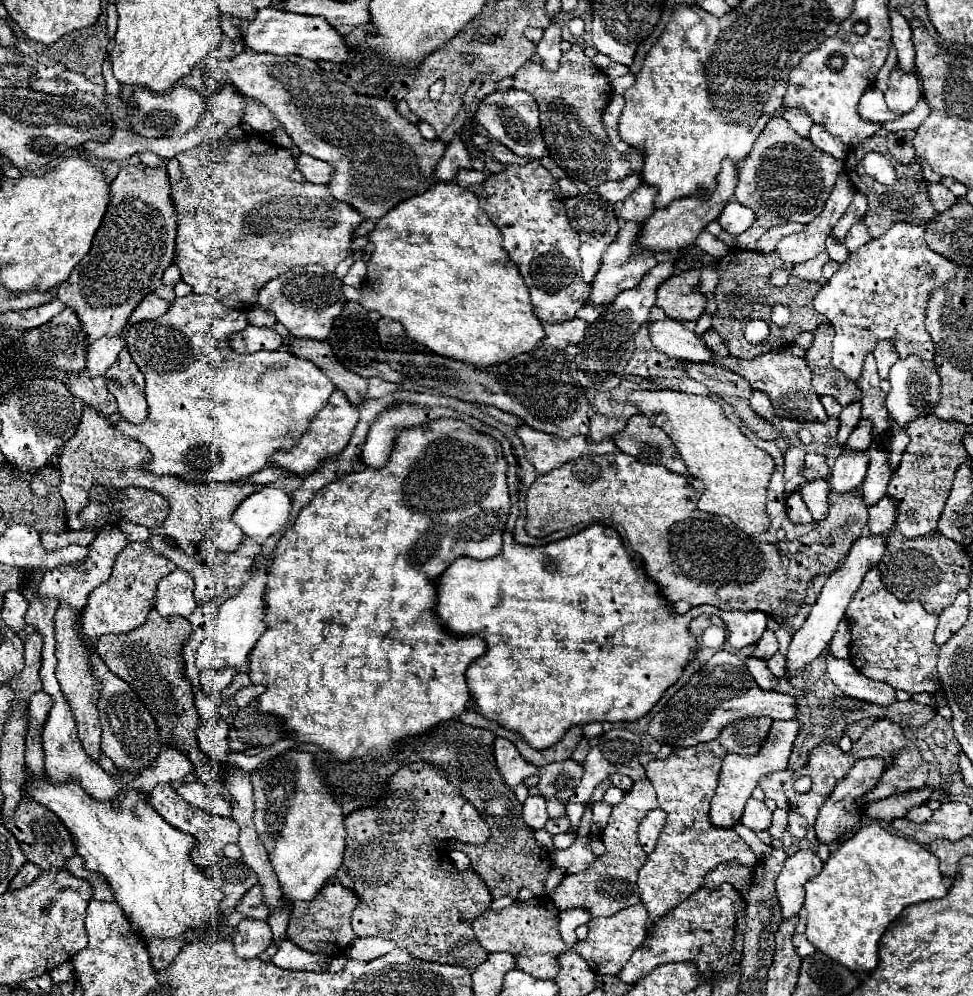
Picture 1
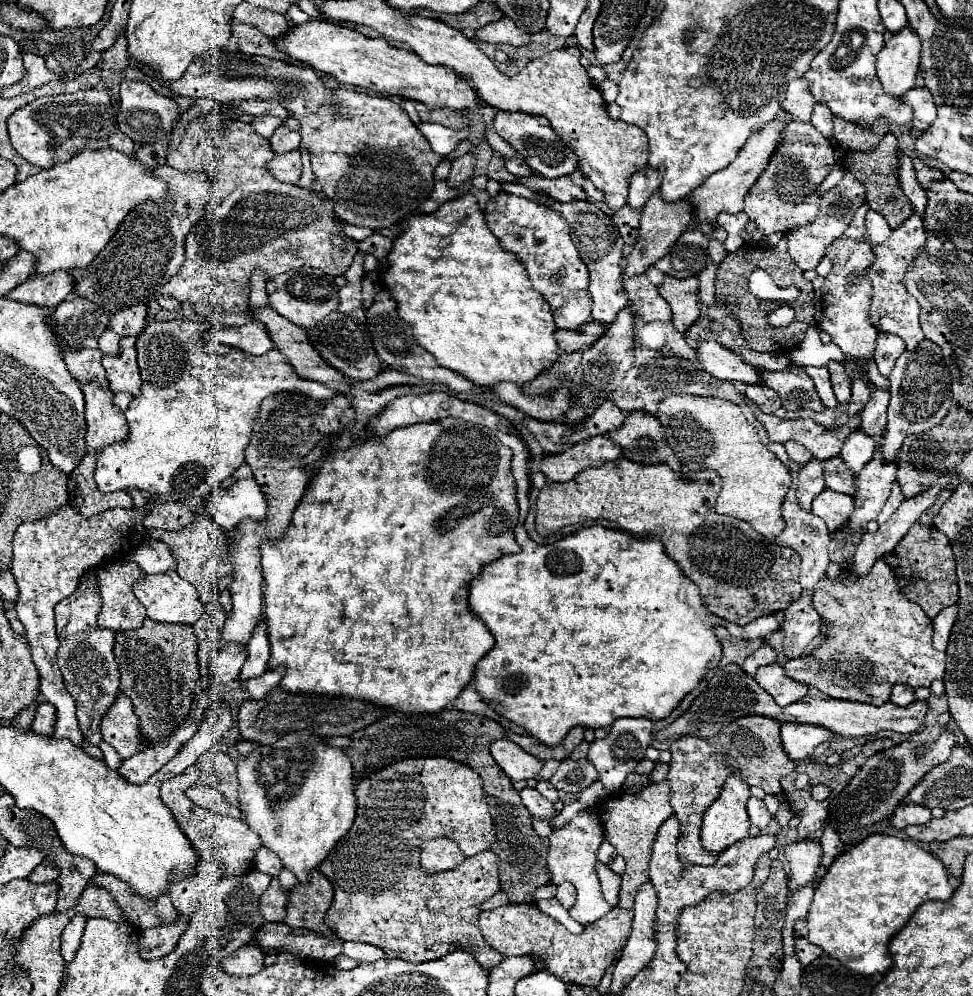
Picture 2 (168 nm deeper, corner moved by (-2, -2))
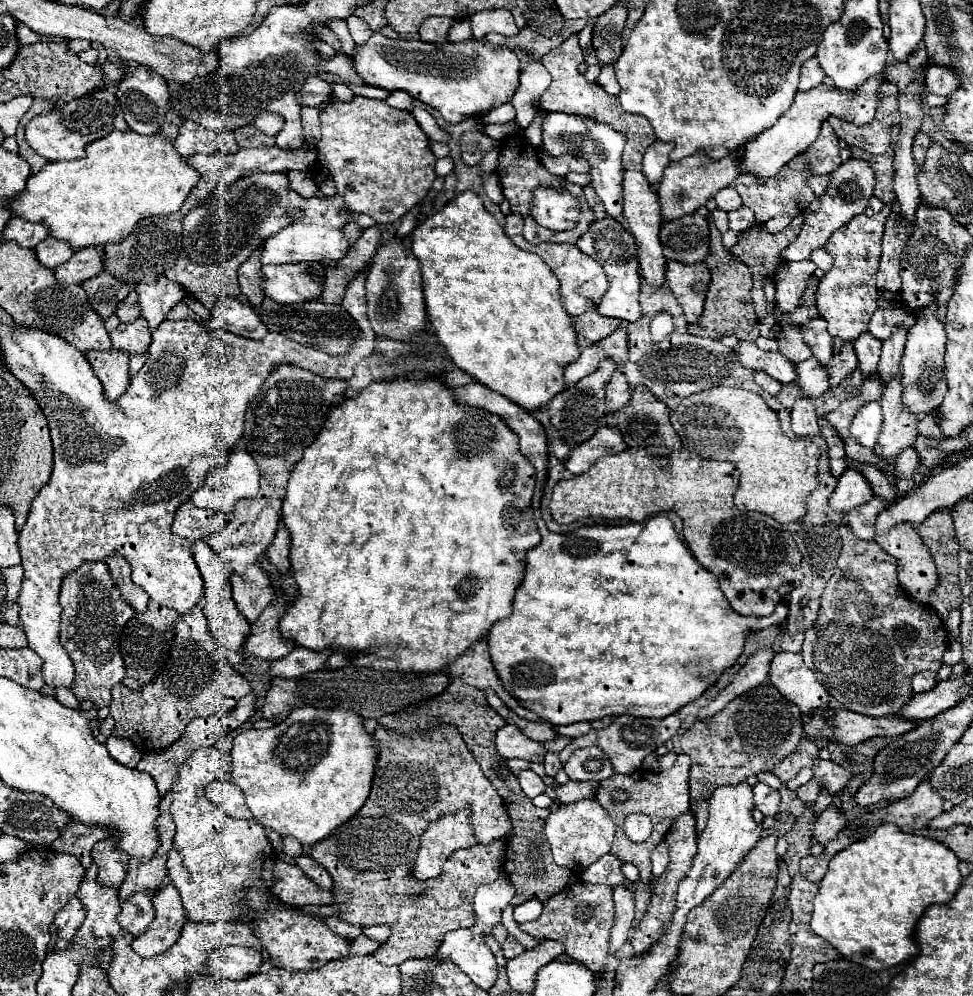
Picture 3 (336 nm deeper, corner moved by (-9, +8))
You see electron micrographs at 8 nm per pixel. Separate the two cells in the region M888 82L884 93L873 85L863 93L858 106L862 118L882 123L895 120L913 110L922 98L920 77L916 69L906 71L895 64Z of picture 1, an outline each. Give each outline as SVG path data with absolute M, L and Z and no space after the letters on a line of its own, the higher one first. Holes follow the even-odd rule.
M895 64L889 74L888 82L884 99L889 110L902 115L908 114L922 98L920 77L916 69L906 71L901 69L899 64Z
M873 85L863 93L863 97L859 101L858 112L862 118L882 123L895 120L902 115L889 110L884 93Z

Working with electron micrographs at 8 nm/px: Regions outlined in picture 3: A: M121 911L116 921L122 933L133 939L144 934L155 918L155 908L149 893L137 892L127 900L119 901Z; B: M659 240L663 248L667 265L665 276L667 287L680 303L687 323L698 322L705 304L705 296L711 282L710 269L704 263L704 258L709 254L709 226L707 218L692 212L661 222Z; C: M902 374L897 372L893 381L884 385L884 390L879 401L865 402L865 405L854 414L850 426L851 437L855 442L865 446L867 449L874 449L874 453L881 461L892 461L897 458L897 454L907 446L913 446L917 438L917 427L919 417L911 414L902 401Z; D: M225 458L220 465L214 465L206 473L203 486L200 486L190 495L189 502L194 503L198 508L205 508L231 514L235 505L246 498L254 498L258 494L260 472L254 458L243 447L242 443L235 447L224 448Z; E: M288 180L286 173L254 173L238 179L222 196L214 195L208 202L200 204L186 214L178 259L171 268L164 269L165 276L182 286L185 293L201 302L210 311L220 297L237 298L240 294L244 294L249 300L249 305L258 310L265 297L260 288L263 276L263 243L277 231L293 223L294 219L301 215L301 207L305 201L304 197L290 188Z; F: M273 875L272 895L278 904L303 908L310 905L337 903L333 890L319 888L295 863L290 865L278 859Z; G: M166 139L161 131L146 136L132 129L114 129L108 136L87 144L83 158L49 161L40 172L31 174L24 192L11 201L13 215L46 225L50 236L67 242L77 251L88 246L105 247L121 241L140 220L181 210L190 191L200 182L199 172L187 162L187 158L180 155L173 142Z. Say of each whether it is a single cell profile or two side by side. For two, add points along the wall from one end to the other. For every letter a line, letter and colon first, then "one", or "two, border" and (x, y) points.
A: one
B: two, border (667, 261), (675, 260), (685, 264), (702, 261)
C: two, border (879, 401), (882, 420), (873, 448)
D: one
E: two, border (262, 247), (258, 247), (237, 268), (236, 279), (241, 293)
F: one
G: one

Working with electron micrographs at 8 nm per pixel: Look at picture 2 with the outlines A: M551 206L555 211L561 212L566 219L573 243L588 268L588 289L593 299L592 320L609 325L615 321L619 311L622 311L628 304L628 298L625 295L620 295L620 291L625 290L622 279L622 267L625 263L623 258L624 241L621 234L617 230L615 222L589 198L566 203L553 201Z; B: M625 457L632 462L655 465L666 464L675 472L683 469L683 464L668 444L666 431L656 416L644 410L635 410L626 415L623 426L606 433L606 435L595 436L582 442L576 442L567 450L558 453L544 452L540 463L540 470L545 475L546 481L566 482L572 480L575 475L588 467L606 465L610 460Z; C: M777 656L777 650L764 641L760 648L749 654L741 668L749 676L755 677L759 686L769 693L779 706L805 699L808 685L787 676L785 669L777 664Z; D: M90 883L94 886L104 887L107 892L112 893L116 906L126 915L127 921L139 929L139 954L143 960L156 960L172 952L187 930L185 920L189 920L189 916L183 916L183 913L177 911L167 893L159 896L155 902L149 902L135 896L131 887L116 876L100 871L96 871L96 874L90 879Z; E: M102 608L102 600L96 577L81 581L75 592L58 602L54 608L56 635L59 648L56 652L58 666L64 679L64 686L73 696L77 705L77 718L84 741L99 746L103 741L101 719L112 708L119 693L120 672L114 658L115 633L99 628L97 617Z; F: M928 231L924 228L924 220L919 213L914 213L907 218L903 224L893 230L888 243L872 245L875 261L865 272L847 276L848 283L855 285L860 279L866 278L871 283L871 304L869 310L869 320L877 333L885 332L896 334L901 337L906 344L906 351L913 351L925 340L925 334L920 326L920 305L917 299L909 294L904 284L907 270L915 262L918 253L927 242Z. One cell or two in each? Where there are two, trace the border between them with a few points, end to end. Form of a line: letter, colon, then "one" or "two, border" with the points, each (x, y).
A: one
B: two, border (606, 434), (620, 447), (622, 455)
C: two, border (776, 663), (762, 665), (754, 673), (755, 676)
D: two, border (185, 919), (180, 918), (139, 931)
E: one
F: one

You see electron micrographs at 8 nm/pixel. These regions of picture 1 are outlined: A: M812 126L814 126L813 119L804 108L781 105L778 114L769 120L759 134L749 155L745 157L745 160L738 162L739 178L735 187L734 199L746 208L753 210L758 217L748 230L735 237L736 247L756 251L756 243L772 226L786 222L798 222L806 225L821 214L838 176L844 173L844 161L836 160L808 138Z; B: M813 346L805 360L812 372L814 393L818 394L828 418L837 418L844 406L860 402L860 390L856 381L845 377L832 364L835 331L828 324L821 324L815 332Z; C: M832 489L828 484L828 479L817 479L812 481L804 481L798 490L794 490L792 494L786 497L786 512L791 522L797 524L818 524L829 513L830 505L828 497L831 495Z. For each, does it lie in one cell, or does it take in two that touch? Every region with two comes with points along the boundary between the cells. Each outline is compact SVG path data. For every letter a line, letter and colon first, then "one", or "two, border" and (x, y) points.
A: two, border (778, 114), (800, 135), (807, 137)
B: two, border (819, 396), (828, 394), (841, 407)
C: two, border (799, 488), (802, 500), (815, 523)

